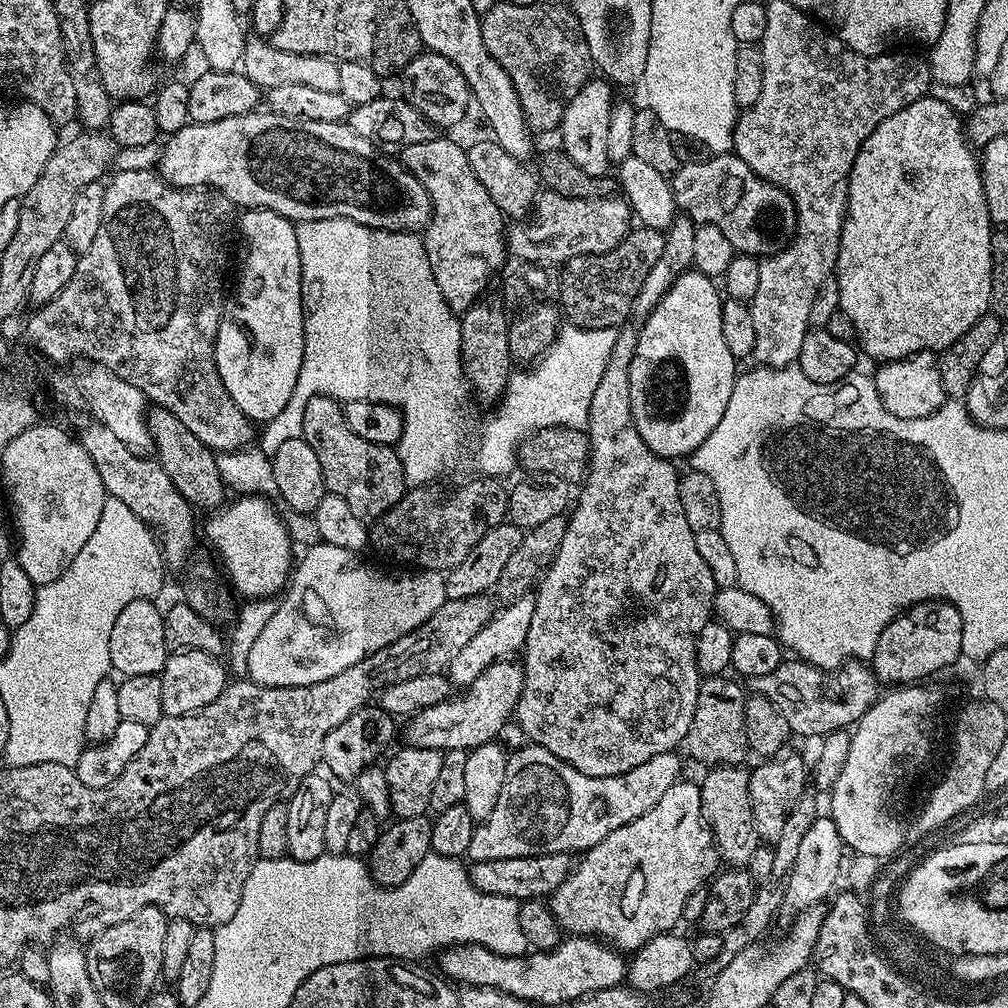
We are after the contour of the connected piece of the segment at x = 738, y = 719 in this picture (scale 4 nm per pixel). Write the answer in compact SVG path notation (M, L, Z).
M727 675L705 676L700 681L700 693L698 694L698 706L694 706L694 718L690 718L690 730L685 738L683 747L688 748L688 752L703 766L715 766L718 764L739 764L745 763L744 759L749 759L750 749L746 736L746 692L743 692L735 679L728 680Z

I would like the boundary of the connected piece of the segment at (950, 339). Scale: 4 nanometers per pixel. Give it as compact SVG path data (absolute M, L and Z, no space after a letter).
M929 94L929 95L927 95L927 96L923 96L923 97L922 97L922 99L920 99L920 100L919 100L919 101L918 101L918 102L910 102L910 106L906 106L906 107L905 107L905 108L903 108L903 109L902 109L902 110L898 110L898 111L897 111L897 112L895 112L895 113L894 113L894 114L890 114L890 118L886 118L886 119L885 119L885 120L884 120L884 121L882 121L882 123L881 123L881 124L880 124L880 125L878 125L878 127L877 127L877 128L876 128L876 129L875 129L875 130L874 130L874 134L870 134L870 138L866 138L866 142L862 142L862 146L861 146L861 147L860 147L860 149L859 149L859 150L858 150L858 158L854 158L854 166L853 166L853 167L852 167L852 169L851 169L851 170L850 170L850 174L849 174L849 175L848 175L848 212L847 212L847 214L846 214L846 215L844 215L844 225L843 225L843 226L842 226L842 234L841 234L841 235L840 235L840 249L839 249L839 250L838 250L838 258L837 258L837 259L836 259L836 270L835 270L835 273L834 273L834 275L835 275L835 278L836 278L836 281L837 281L837 282L838 282L838 290L839 290L839 291L840 291L840 311L841 311L841 312L845 312L845 313L846 313L846 314L847 314L847 315L848 315L848 317L850 317L850 322L854 322L854 330L855 330L855 331L856 331L856 340L857 340L857 341L858 341L858 344L859 344L859 347L860 347L860 348L861 348L861 349L862 349L862 352L863 352L863 348L862 348L862 347L864 347L864 352L865 352L865 354L866 354L866 355L868 355L868 356L873 356L873 358L874 358L874 359L876 359L876 362L887 362L887 361L890 361L890 360L904 360L904 359L905 359L905 358L907 358L907 357L908 357L908 356L913 356L913 355L914 355L914 354L918 354L918 353L919 353L919 352L935 352L935 353L939 353L939 352L940 352L940 351L941 351L941 350L943 350L943 349L946 349L946 348L949 348L949 347L950 347L950 346L951 346L951 344L953 344L953 343L954 343L954 342L958 342L958 341L959 341L959 340L960 340L960 339L961 339L961 338L962 338L962 334L966 334L966 330L970 330L970 326L974 326L974 322L978 322L978 321L979 321L979 320L981 320L981 318L982 318L982 317L983 317L983 316L984 316L984 315L985 315L985 314L986 314L986 313L987 313L987 312L988 312L988 311L989 311L989 308L990 308L990 305L991 305L991 302L992 302L992 233L993 233L993 231L994 231L994 225L993 225L993 223L992 223L992 219L991 219L991 218L990 218L990 214L989 214L989 213L988 213L988 207L987 207L987 206L986 206L986 198L985 198L985 197L984 197L984 187L983 187L983 186L982 186L982 178L981 178L981 177L980 177L980 162L979 162L979 159L978 159L978 156L977 156L977 153L975 153L975 154L974 154L974 153L972 153L972 151L974 151L974 148L973 148L973 145L972 145L972 144L971 144L971 143L970 143L970 141L969 141L969 138L968 138L968 134L967 134L967 131L966 131L966 124L965 124L965 121L964 121L964 120L963 120L963 119L962 119L962 116L959 116L959 114L958 114L958 113L956 113L956 112L955 112L955 110L954 110L954 109L952 109L952 108L951 108L951 106L950 106L950 105L948 105L948 104L947 104L947 102L946 102L946 101L944 101L944 100L939 100L939 98L938 98L938 97L936 97L936 96L935 96L935 94Z

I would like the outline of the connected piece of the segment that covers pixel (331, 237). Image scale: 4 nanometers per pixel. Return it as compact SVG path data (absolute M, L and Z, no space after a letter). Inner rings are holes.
M330 218L329 220L301 220L296 224L298 234L298 254L302 254L302 298L304 299L304 353L302 354L302 370L298 370L298 386L294 386L294 394L290 394L290 402L273 420L263 425L263 447L269 453L278 450L282 442L298 440L302 437L302 414L306 410L306 402L318 394L330 396L337 402L349 400L369 400L375 404L388 404L400 409L404 418L404 429L400 435L398 451L404 483L408 488L423 488L431 485L440 476L444 464L452 468L460 460L464 452L464 443L468 440L468 432L464 429L464 403L470 397L470 385L464 375L464 363L460 360L460 321L457 313L442 298L442 290L438 290L438 282L434 282L434 274L430 266L430 258L426 258L424 241L419 235L410 232L387 232L381 228L362 226L358 222Z

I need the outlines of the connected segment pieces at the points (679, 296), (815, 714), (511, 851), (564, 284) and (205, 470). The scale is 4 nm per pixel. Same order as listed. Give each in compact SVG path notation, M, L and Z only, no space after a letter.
M695 270L683 272L638 328L634 362L630 362L630 410L642 442L673 462L679 456L691 457L722 420L737 375L738 362L722 338L722 292L717 281Z
M786 658L777 669L750 680L750 687L755 695L774 702L778 714L786 718L797 737L816 736L815 738L829 736L839 728L851 729L874 706L882 692L882 685L871 667L854 659L829 672L799 658Z
M529 743L527 747L509 755L502 794L498 794L498 803L490 810L490 818L477 823L466 853L469 861L541 856L551 852L583 853L602 842L606 834L614 834L614 830L646 814L682 776L676 752L658 754L650 762L626 770L626 774L591 776L542 746Z
M636 226L625 240L614 246L614 250L570 258L558 272L558 307L563 319L573 328L619 329L632 315L634 298L638 298L638 290L642 290L642 282L646 282L646 274L650 274L654 262L662 258L663 245L664 232Z
M159 406L149 407L148 429L152 435L154 458L160 463L162 470L170 474L170 482L174 482L178 494L182 494L182 498L186 498L197 509L215 510L221 507L226 500L226 485L220 477L212 449L194 438L194 434L190 434L190 430L186 430L186 426L182 426L182 422L178 422L178 418L170 414L170 410Z

